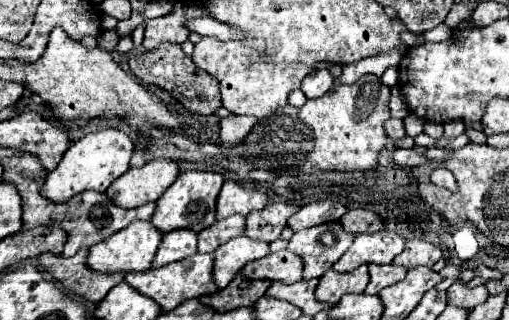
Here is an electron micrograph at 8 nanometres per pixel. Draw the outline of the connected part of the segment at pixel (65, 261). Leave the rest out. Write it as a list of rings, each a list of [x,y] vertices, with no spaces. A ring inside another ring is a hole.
[[[81,248],[75,256],[65,258],[53,252],[43,252],[39,256],[39,264],[45,266],[55,280],[63,282],[65,288],[73,290],[75,294],[91,300],[91,302],[101,302],[107,292],[123,282],[125,274],[103,274],[95,272],[87,266],[87,248]]]

